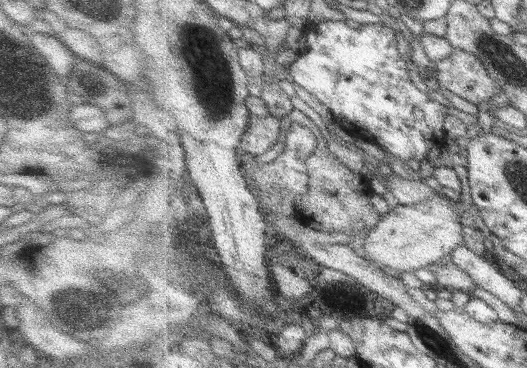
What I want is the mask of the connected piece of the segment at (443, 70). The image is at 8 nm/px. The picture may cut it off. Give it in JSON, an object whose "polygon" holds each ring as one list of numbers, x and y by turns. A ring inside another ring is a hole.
{"polygon":[[455,48,455,52,451,56,437,64,438,78,433,85,443,86,471,103,481,105,485,101,489,102,491,97,499,93,498,82,491,77,490,70,487,69,485,62,477,54,473,54,469,50]]}

